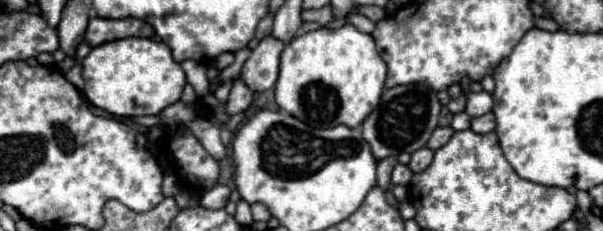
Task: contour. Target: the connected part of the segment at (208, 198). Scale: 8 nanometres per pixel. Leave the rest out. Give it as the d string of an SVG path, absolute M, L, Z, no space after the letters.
M215 185L215 187L211 187L209 191L203 193L201 205L205 209L221 209L221 207L227 205L229 193L231 193L231 189L227 185Z

